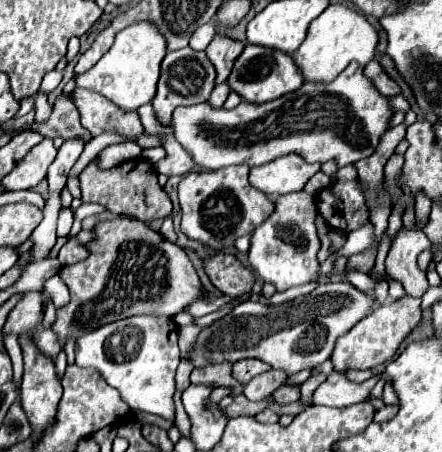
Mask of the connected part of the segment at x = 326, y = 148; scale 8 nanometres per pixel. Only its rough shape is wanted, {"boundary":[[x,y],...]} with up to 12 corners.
{"boundary":[[363,65],[231,111],[175,111],[203,169],[375,153],[393,107]]}

